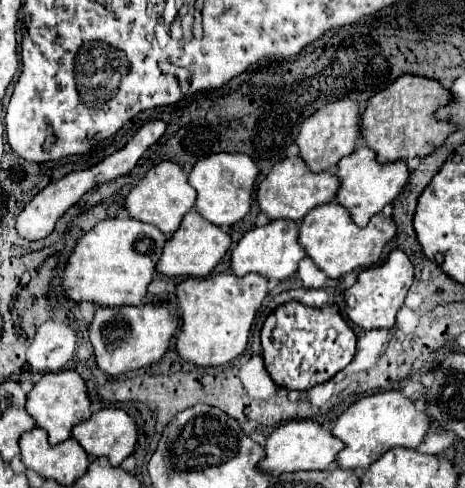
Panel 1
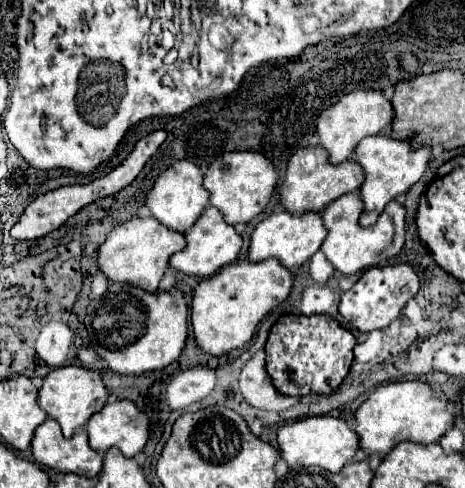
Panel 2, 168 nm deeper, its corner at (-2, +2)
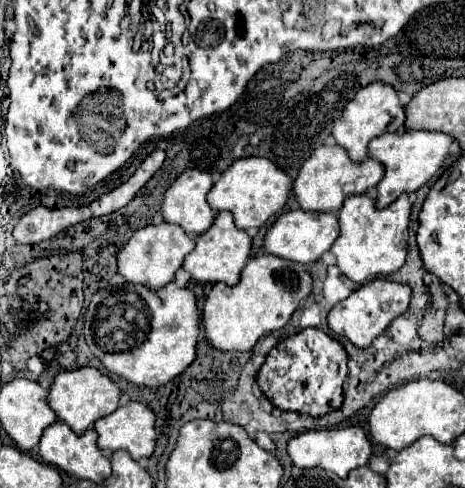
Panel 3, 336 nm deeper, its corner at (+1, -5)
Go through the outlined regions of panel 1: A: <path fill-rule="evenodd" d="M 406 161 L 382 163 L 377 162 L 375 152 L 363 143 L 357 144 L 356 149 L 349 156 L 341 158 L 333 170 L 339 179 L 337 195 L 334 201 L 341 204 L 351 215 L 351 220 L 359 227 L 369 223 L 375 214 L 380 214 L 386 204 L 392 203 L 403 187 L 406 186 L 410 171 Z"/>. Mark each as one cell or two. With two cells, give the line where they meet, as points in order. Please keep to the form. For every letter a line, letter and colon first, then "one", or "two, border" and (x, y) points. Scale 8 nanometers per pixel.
A: one

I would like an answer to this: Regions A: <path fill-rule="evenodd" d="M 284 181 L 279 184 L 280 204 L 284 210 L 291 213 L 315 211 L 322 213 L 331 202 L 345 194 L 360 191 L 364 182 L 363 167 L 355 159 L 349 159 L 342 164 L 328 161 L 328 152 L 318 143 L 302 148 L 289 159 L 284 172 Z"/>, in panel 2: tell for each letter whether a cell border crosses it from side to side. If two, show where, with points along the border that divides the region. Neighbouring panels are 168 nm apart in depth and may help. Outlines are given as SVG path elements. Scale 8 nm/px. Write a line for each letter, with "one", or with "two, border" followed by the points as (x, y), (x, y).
A: one

